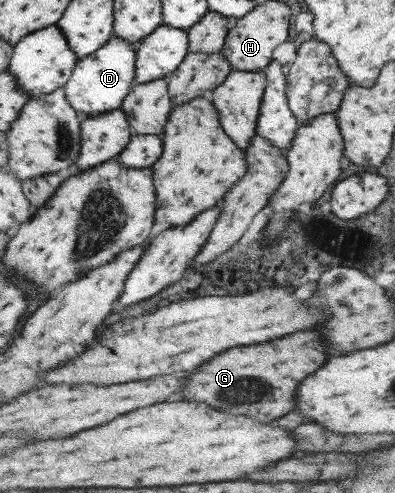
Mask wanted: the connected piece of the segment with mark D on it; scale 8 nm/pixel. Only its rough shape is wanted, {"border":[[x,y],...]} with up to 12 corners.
{"border":[[113,36],[64,88],[87,118],[122,109],[139,43]]}

